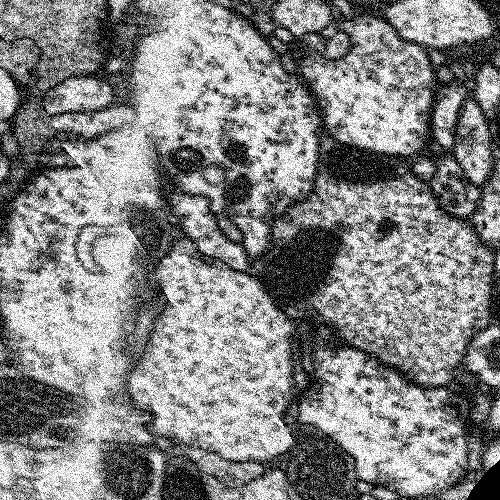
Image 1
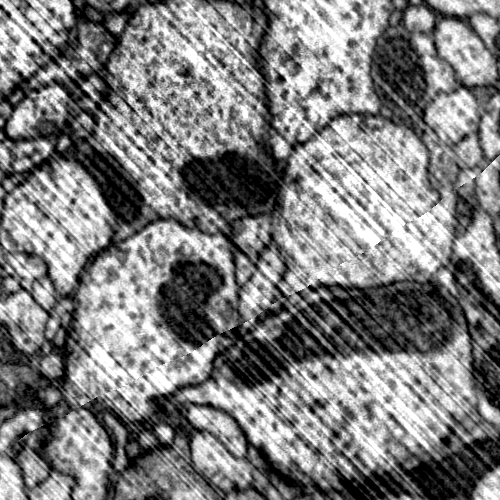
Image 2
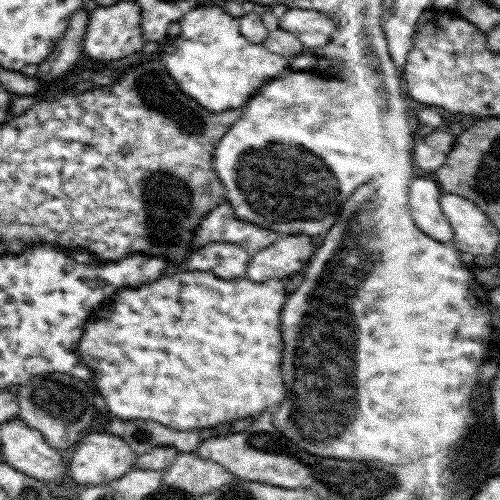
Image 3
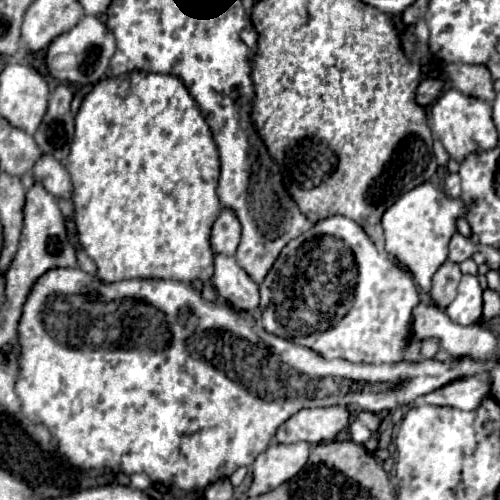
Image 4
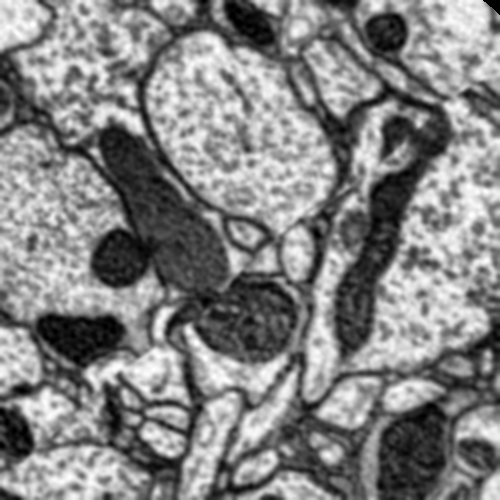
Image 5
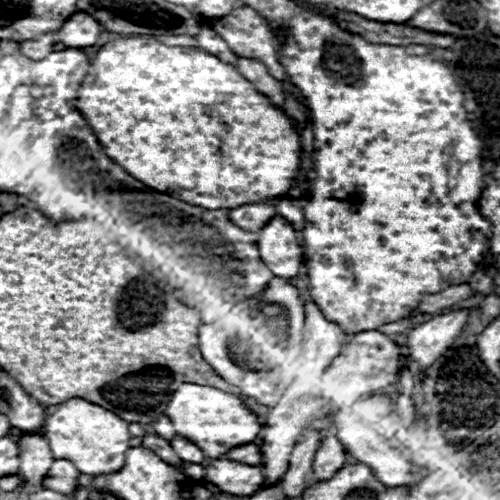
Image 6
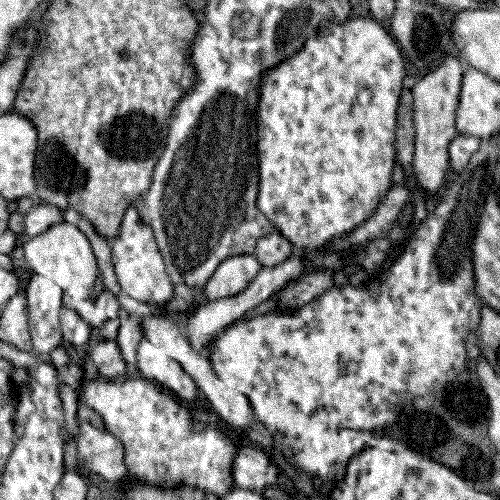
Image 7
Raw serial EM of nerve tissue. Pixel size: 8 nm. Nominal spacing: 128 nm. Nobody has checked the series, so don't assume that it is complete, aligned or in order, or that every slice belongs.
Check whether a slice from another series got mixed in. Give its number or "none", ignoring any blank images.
none

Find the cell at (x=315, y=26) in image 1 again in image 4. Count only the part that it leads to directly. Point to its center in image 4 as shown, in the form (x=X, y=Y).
(x=467, y=308)

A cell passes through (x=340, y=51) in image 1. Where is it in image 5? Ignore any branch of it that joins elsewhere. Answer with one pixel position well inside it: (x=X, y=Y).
(x=131, y=399)

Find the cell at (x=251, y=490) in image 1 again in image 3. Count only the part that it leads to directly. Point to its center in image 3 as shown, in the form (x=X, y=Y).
(x=103, y=457)

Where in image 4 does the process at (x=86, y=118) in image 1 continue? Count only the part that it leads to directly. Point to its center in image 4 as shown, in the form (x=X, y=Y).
(x=314, y=425)

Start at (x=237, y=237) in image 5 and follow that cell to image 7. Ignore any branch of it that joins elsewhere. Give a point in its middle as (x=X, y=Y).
(x=273, y=249)

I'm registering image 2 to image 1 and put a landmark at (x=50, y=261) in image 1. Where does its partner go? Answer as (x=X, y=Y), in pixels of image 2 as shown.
(x=359, y=425)

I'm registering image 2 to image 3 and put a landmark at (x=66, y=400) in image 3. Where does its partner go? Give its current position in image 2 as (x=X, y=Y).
(x=400, y=75)

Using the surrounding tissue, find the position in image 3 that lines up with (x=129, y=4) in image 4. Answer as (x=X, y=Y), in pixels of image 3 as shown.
(x=2, y=360)

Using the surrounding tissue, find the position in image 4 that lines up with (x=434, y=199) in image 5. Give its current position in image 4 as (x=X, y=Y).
(x=111, y=358)

